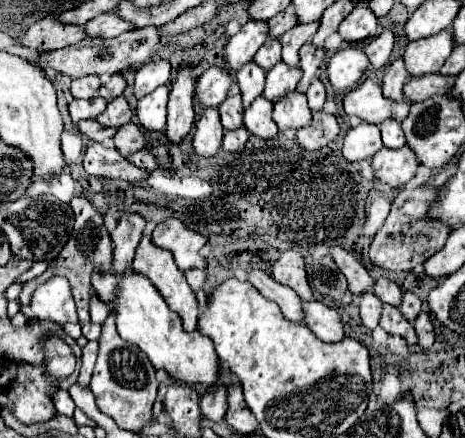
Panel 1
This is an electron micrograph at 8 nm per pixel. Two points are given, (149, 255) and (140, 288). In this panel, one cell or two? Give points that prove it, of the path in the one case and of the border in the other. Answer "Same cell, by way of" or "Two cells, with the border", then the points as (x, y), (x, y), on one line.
Two cells, with the border (130, 268), (135, 273), (149, 279), (153, 284), (154, 290), (159, 291), (169, 309), (172, 309), (181, 317), (182, 326), (186, 332), (198, 330)

